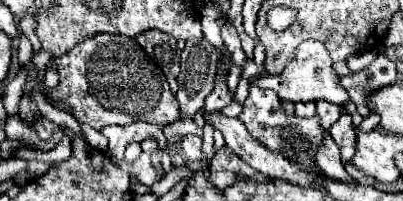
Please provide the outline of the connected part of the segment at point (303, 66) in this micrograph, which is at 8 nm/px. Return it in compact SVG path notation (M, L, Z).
M307 40L307 42L299 44L293 62L289 62L287 68L281 74L263 76L255 84L259 84L261 88L275 90L281 100L289 100L289 102L311 102L311 100L317 102L317 100L327 100L327 102L333 102L337 106L345 106L351 98L347 96L347 90L345 88L339 88L339 78L341 76L333 70L333 60L331 60L327 48L321 42Z

